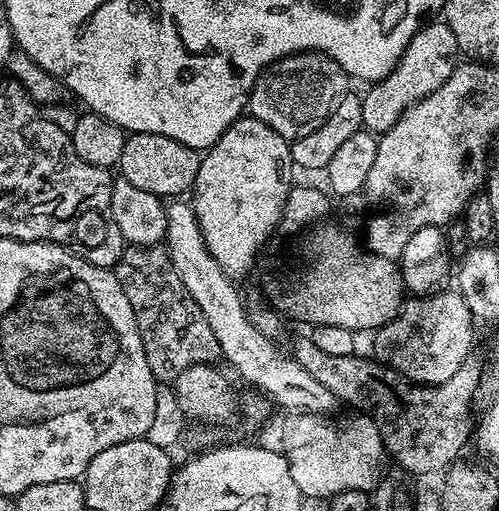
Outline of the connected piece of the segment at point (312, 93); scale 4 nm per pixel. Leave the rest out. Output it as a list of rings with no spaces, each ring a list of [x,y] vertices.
[[[297,52],[264,69],[250,91],[249,115],[272,126],[285,140],[296,141],[312,134],[330,116],[330,111],[351,91],[352,78],[322,52]]]

